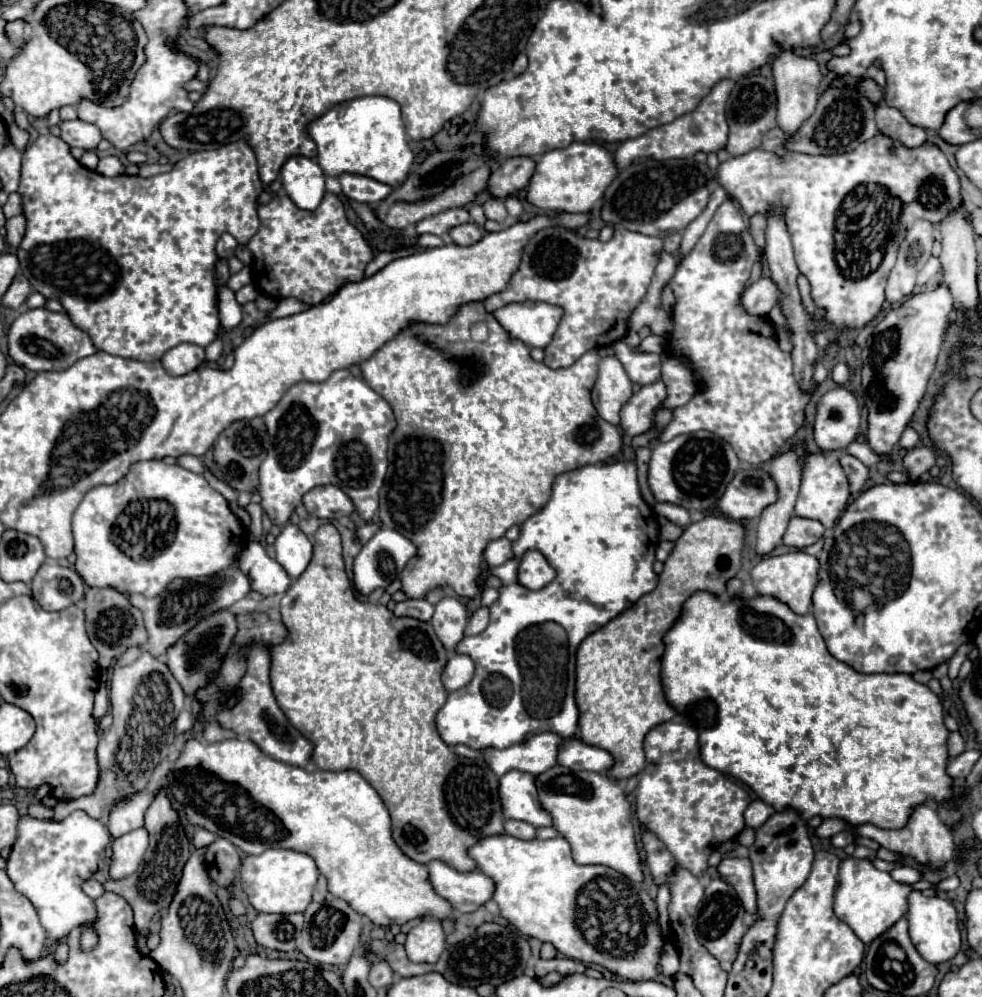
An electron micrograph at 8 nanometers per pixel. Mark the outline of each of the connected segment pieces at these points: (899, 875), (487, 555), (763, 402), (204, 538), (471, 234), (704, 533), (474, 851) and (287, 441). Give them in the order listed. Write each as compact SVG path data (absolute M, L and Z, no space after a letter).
M899 867L899 869L891 871L891 877L895 881L899 881L899 883L913 885L913 883L917 883L917 881L923 879L923 873L919 869L915 869L915 867Z
M499 537L495 541L489 541L483 551L483 559L487 561L489 567L501 565L511 557L513 557L513 551L511 551L511 541L507 537Z
M725 199L715 211L711 223L707 225L693 251L683 259L681 267L669 281L669 287L675 295L675 305L671 311L673 331L667 339L667 355L675 357L701 381L697 381L697 391L691 401L673 411L671 421L663 429L659 429L653 443L669 441L677 435L705 429L721 435L721 439L725 439L733 447L739 461L761 465L773 459L781 451L781 447L805 425L805 407L811 399L811 393L803 391L795 381L791 353L779 349L771 321L767 317L749 315L741 301L755 259L757 245L749 233L743 211L737 201Z
M139 461L129 469L129 475L125 475L125 479L119 479L113 485L101 485L101 487L93 487L87 491L85 499L81 501L81 505L77 507L75 515L73 515L73 537L75 537L75 553L77 553L77 563L75 569L77 573L85 579L85 583L89 587L113 587L125 595L133 595L133 593L141 593L145 597L157 597L171 581L175 579L197 579L197 577L211 577L221 573L225 567L233 567L237 555L243 551L245 543L247 543L247 529L243 527L243 523L237 519L237 515L229 509L229 501L217 493L203 475L187 471L179 465L165 465L163 461Z
M463 223L453 227L453 231L449 231L449 237L457 245L473 245L483 237L483 231L475 223Z
M703 517L699 523L691 523L683 535L675 541L675 549L671 551L669 559L665 561L665 569L659 575L659 585L649 593L643 595L633 607L611 619L605 627L587 635L577 649L577 681L575 681L575 699L579 709L579 731L585 743L601 747L613 755L613 771L607 775L615 777L617 781L639 775L645 767L643 755L643 737L649 733L651 727L669 721L675 711L665 701L663 687L661 687L661 655L663 655L663 635L671 629L675 619L681 613L681 605L689 595L695 591L711 591L721 595L725 591L725 583L729 577L741 567L741 549L743 549L745 529L727 517Z
M501 833L501 835L491 835L489 839L479 839L473 847L469 847L469 857L477 863L479 871L483 875L487 875L489 879L493 879L495 883L495 891L493 891L493 901L499 905L499 915L505 917L509 923L513 923L523 935L527 937L535 937L539 941L547 941L547 943L553 943L555 949L571 959L579 959L583 961L585 965L601 965L603 969L611 971L611 973L617 973L621 975L623 979L629 979L629 981L645 981L645 979L657 979L657 961L659 961L659 951L663 947L663 937L659 933L659 925L657 925L657 911L655 911L655 901L641 889L639 883L633 883L629 881L625 875L621 875L619 871L611 869L611 867L605 867L605 865L577 865L571 857L571 849L569 849L569 843L563 839L563 837L553 837L553 839L531 839L531 841L523 841L523 839L517 839L517 837L511 837L507 833Z
M339 369L321 383L295 383L263 419L273 447L259 469L259 493L263 499L261 507L273 523L285 525L295 507L301 505L303 495L317 485L337 485L349 495L361 519L373 519L379 507L379 489L387 471L387 441L395 429L395 415L379 393L375 393L361 377L353 377L347 369Z

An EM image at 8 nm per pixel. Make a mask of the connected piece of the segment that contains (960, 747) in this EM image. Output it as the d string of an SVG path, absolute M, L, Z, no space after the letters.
M950 732L947 746L949 756L953 758L960 755L965 750L965 741L959 732Z

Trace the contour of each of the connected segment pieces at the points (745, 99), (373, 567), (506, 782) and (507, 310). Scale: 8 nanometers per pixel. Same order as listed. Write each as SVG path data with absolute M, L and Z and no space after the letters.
M747 75L747 77L739 79L727 101L729 141L727 141L725 149L733 157L749 153L751 149L757 149L761 145L761 135L775 127L775 111L777 111L777 101L775 101L773 81L769 81L761 75Z
M379 529L375 533L375 537L361 549L361 553L355 557L355 567L353 567L353 583L357 587L357 591L361 591L363 595L371 593L377 587L387 587L391 581L395 581L403 567L407 565L407 561L417 553L417 547L403 537L401 533L397 533L395 529Z
M509 771L499 779L499 795L501 809L505 811L505 819L519 819L531 823L533 827L551 825L549 813L541 807L537 799L535 781L529 773Z
M537 301L511 303L495 311L497 321L509 331L511 337L527 343L529 347L547 347L559 327L561 307Z

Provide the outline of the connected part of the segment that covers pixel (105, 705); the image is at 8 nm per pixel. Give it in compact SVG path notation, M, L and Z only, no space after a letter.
M97 691L95 693L95 707L93 707L93 717L99 721L109 709L109 699L107 699L107 693L103 691Z

